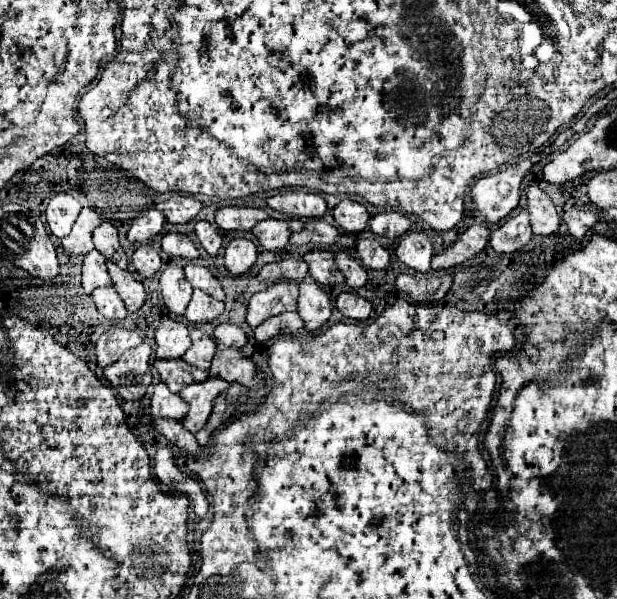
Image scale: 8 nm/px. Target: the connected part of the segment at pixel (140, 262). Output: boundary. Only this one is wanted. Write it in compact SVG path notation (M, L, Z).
M139 245L137 251L133 253L133 265L135 265L135 271L143 277L143 279L151 279L157 275L157 271L161 269L161 257L159 253L149 247L149 245Z

